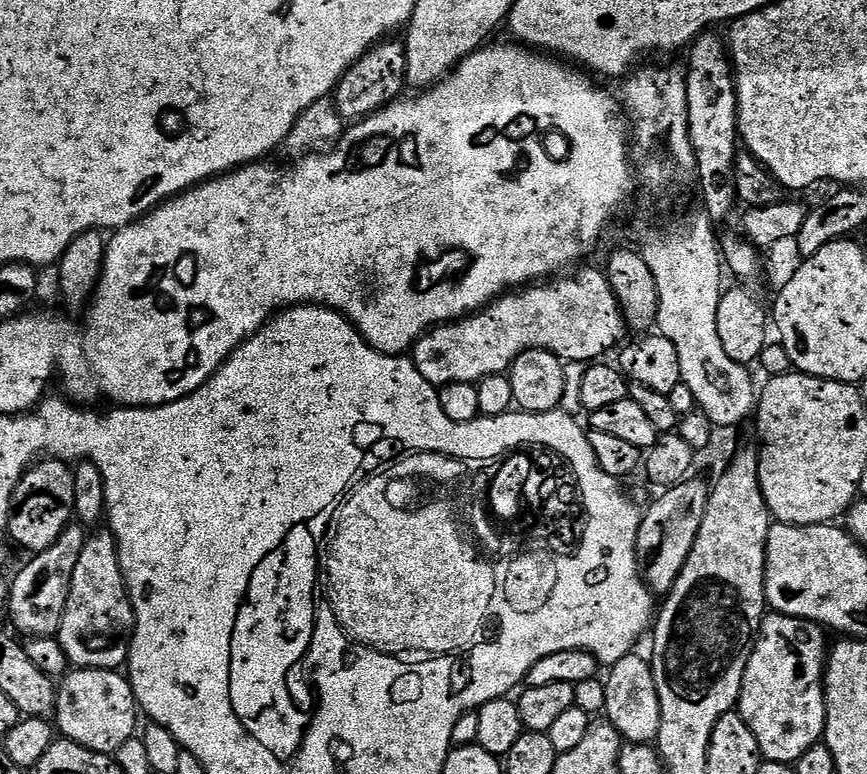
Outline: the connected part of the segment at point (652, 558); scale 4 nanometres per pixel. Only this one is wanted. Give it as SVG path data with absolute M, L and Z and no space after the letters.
M689 478L681 484L675 484L673 488L661 491L648 512L646 508L643 513L636 539L636 563L640 565L644 585L657 597L667 596L678 574L682 574L686 558L690 558L694 538L698 538L698 526L702 526L702 518L706 514L709 491L709 481Z

